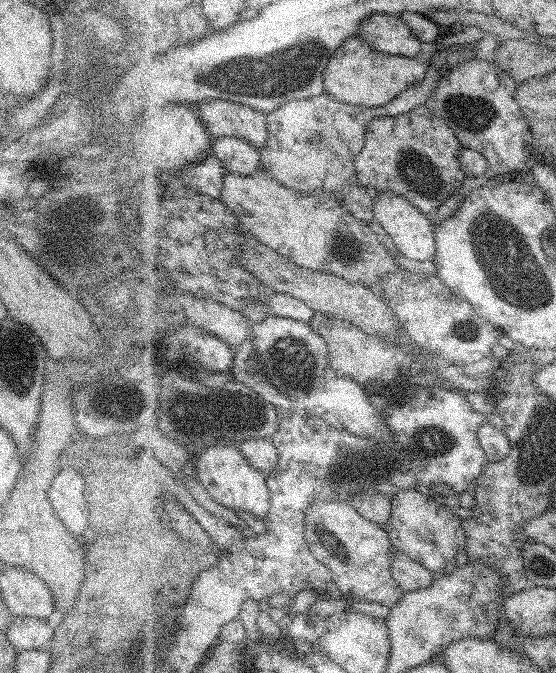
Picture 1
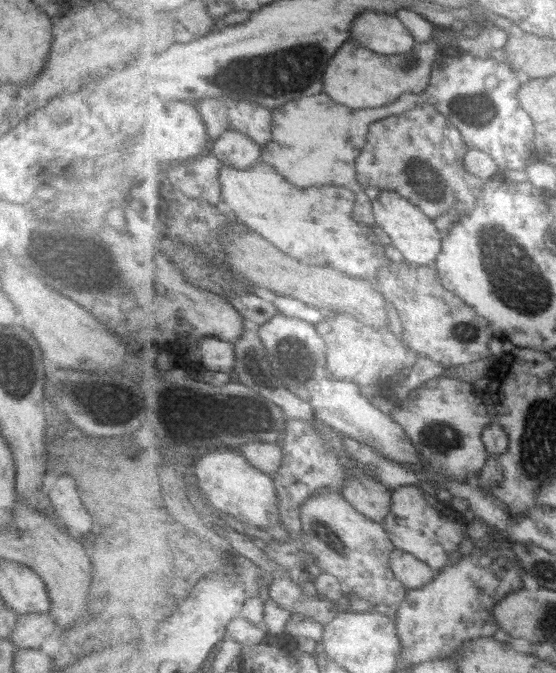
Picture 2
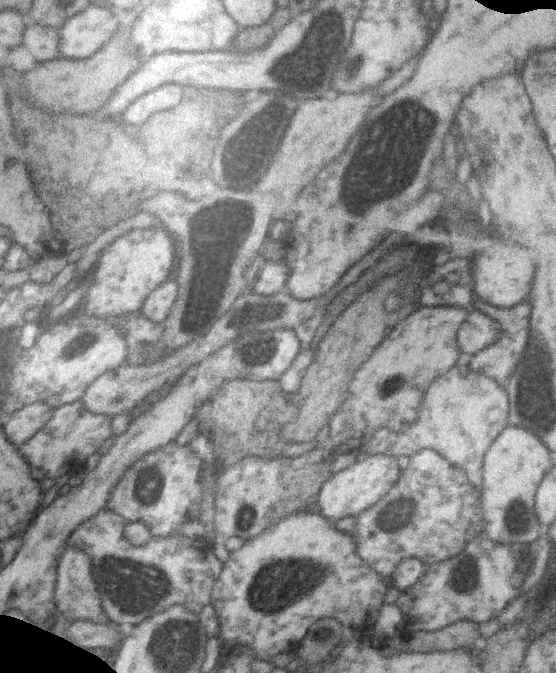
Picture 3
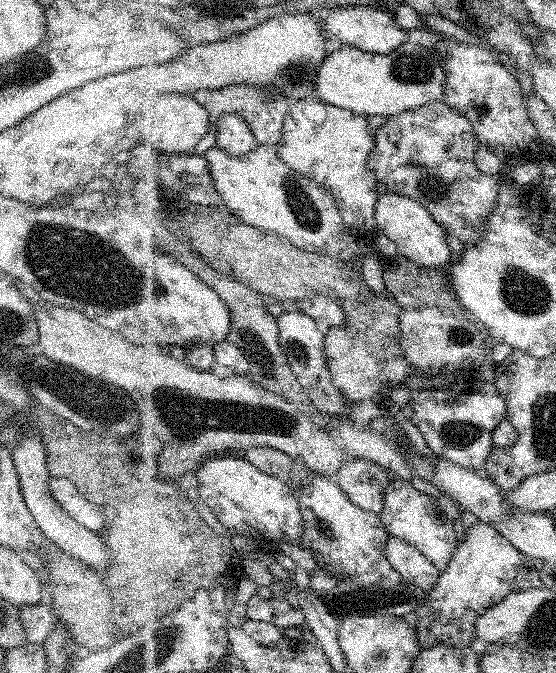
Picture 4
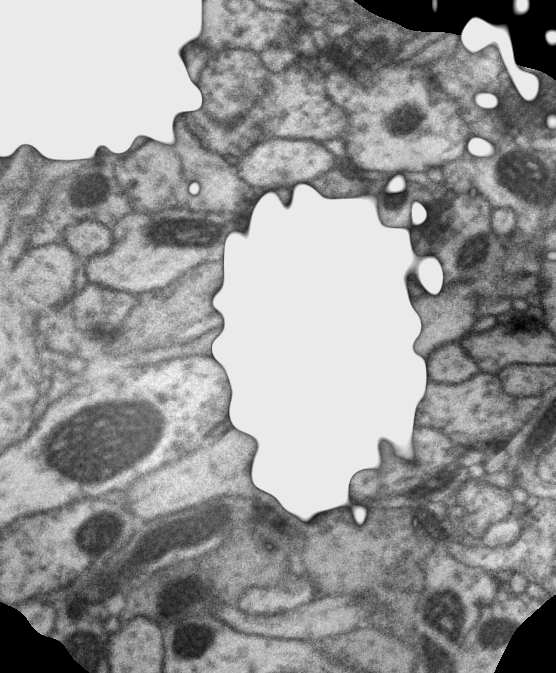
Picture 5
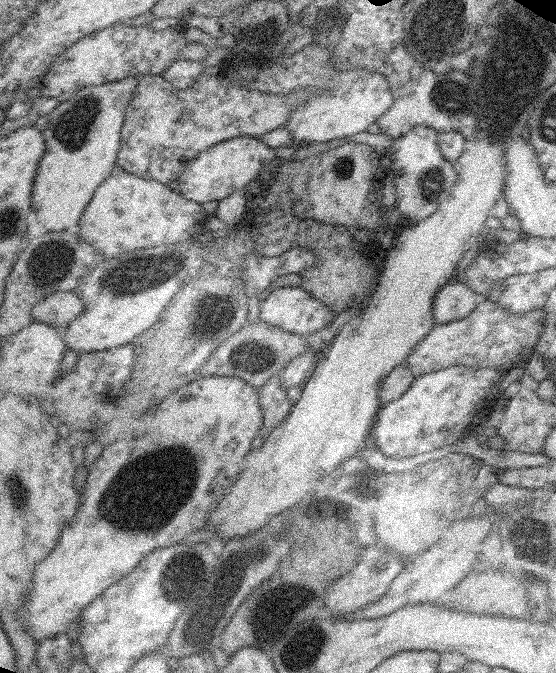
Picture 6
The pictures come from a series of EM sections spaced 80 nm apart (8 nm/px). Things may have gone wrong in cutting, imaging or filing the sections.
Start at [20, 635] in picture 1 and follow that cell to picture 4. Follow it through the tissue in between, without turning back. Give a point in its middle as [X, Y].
[38, 622]

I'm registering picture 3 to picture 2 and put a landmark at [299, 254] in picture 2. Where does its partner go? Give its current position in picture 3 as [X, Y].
[355, 373]

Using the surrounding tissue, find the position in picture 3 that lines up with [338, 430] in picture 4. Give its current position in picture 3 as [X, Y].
[175, 377]

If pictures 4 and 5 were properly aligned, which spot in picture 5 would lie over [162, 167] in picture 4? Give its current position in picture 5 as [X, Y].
[74, 317]

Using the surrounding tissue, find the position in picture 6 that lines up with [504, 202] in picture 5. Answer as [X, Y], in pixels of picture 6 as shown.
[445, 133]

